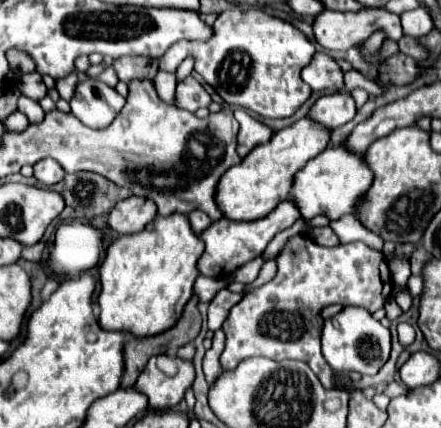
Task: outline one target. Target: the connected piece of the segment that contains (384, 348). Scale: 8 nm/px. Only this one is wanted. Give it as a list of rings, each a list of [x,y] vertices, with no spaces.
[[[344,306],[336,316],[324,320],[322,354],[334,372],[378,374],[390,356],[390,330],[362,306]]]

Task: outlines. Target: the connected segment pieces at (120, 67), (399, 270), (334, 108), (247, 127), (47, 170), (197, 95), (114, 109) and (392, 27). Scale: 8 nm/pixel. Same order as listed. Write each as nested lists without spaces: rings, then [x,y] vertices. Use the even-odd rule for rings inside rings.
[[[142,56],[120,58],[114,62],[114,68],[122,82],[130,82],[136,78],[154,78],[154,72],[158,72],[158,62]]]
[[[394,258],[394,262],[388,264],[390,266],[390,276],[394,280],[394,284],[406,284],[410,278],[410,264],[406,258]]]
[[[346,90],[318,98],[318,102],[310,110],[310,118],[326,126],[328,130],[336,130],[338,126],[350,122],[354,114],[356,114],[356,104],[350,92]]]
[[[236,110],[234,118],[240,124],[240,132],[238,132],[238,154],[244,158],[252,148],[256,148],[258,144],[264,144],[270,140],[272,130],[268,126],[264,126],[262,122],[254,120],[252,116],[248,116],[244,110]]]
[[[46,158],[46,160],[38,162],[38,164],[34,164],[34,176],[36,176],[36,180],[38,180],[40,184],[44,184],[44,186],[54,186],[54,184],[58,184],[58,182],[64,180],[66,172],[62,170],[62,166],[60,166],[56,160]]]
[[[186,76],[184,80],[180,80],[176,84],[176,98],[174,98],[174,106],[188,110],[188,112],[196,112],[198,108],[208,106],[212,100],[206,94],[206,90],[202,88],[202,84],[198,80],[194,80],[192,76]]]
[[[98,80],[78,82],[70,100],[72,114],[90,128],[108,126],[124,106],[124,98]]]
[[[366,8],[358,14],[342,14],[342,12],[334,12],[334,10],[324,10],[314,18],[312,30],[314,30],[314,38],[316,42],[324,48],[324,50],[348,50],[352,46],[356,46],[358,42],[364,42],[374,30],[384,30],[388,38],[392,40],[400,40],[402,38],[402,26],[400,26],[400,18],[392,12],[386,12],[384,8]]]

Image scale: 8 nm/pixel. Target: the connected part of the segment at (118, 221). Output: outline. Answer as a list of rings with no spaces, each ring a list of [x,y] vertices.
[[[130,196],[118,202],[108,218],[110,228],[118,234],[132,234],[146,228],[146,224],[156,216],[156,204],[150,198]]]

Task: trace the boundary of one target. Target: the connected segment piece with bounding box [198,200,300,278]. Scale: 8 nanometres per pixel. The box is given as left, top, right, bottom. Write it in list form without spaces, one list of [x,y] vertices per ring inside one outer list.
[[[286,200],[286,202],[280,202],[266,218],[258,218],[256,222],[236,222],[236,220],[228,220],[228,218],[214,222],[206,232],[200,234],[200,238],[206,244],[206,250],[204,250],[202,258],[198,260],[200,274],[214,276],[214,278],[230,276],[236,268],[244,266],[252,258],[262,254],[264,248],[270,244],[270,240],[278,232],[290,228],[298,218],[300,218],[300,210],[296,208],[296,204],[292,200]]]

